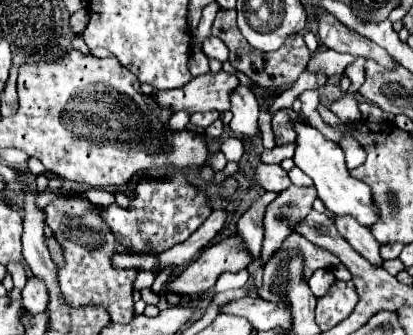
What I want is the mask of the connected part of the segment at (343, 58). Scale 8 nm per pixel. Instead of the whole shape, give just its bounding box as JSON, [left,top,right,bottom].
[307,49,355,77]

